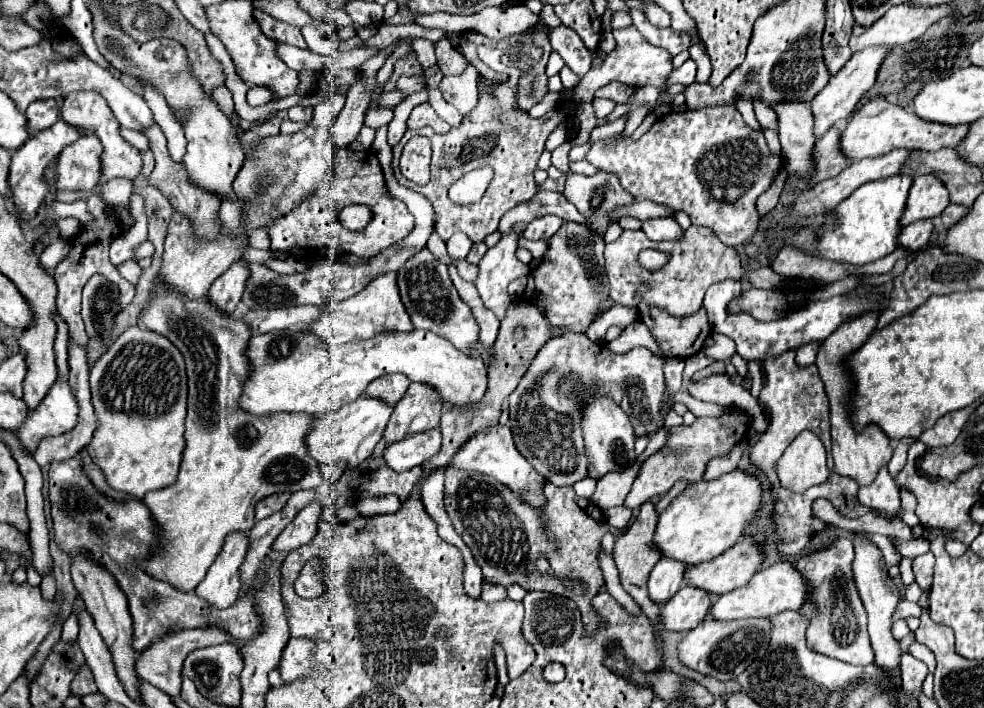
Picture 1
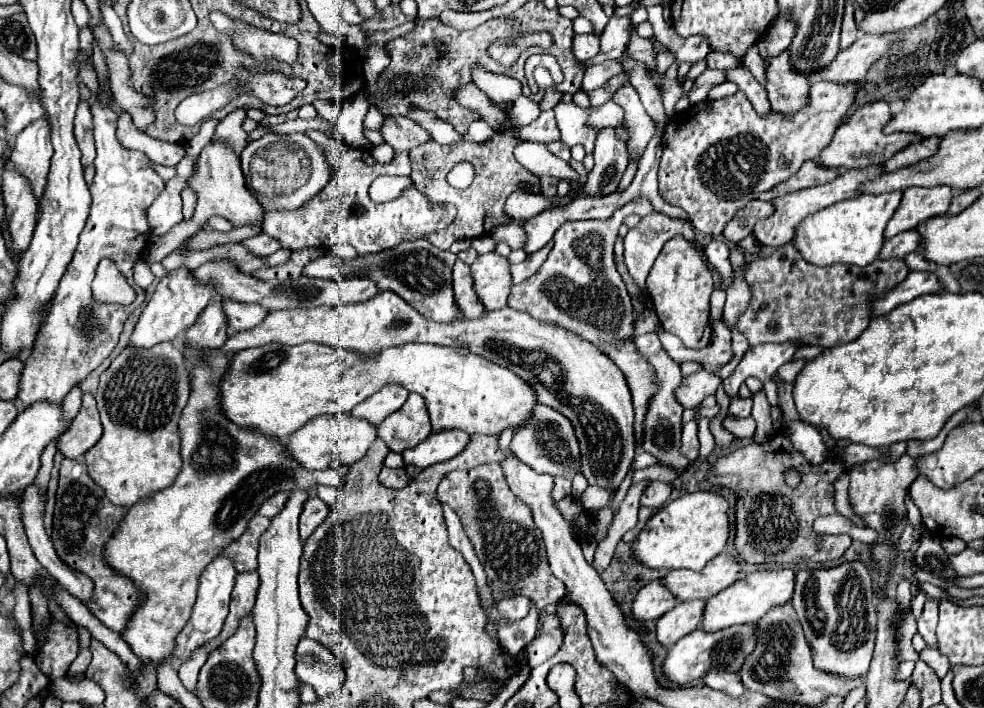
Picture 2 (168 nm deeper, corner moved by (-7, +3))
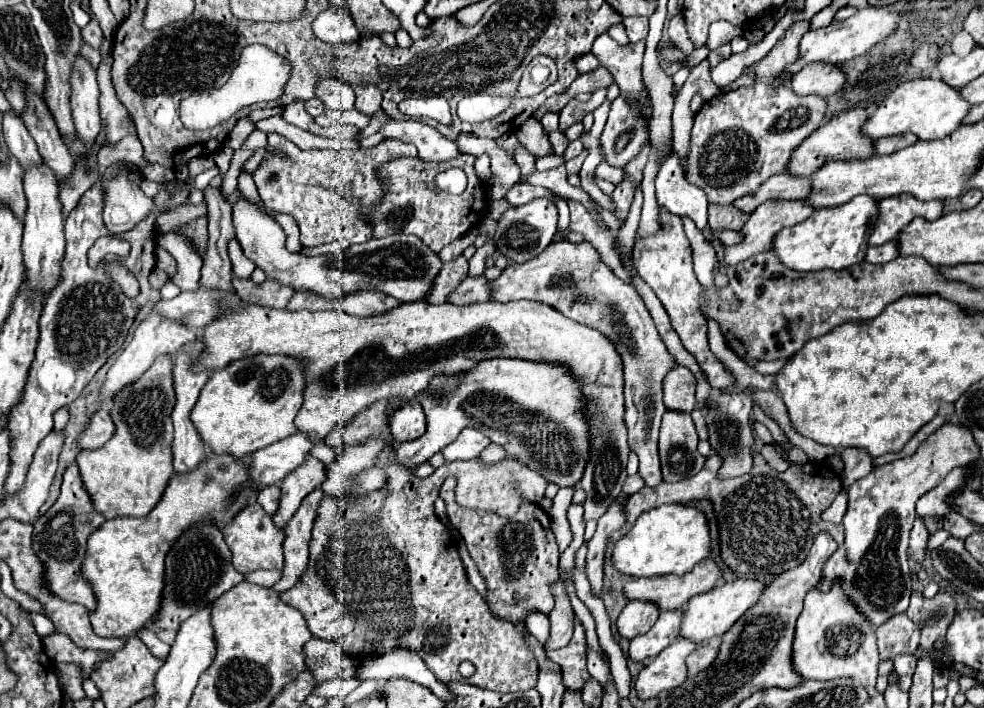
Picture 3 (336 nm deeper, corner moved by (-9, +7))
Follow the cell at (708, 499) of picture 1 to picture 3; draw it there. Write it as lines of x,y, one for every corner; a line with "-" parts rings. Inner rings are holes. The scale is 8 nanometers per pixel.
660,505
642,513
632,529
614,543
612,565
630,577
684,575
710,553
710,533
702,511
690,505

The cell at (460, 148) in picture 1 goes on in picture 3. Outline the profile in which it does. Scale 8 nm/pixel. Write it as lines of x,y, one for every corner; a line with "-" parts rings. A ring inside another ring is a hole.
458,155
452,161
444,163
428,163
422,159
412,159
412,157
396,157
378,169
380,183
384,187
384,197
380,205
364,209
362,215
364,219
372,225
374,237
386,237
394,233
406,233
406,235
416,235
422,239
434,253
438,253
442,247
452,243
454,239
462,237
468,229
476,227
480,219
484,219
488,211
486,203
486,191
480,183
480,177
474,171
474,157
472,155
-
458,167
466,173
468,177
468,187
462,195
450,195
450,193
440,193
434,185
434,177
446,169

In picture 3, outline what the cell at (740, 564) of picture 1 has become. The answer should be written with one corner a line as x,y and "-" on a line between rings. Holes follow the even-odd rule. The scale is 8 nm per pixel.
706,557
706,561
700,561
698,565
694,565
694,569
690,569
690,573
684,573
682,577
632,579
624,585
622,593
626,595
628,601
652,601
660,611
676,611
676,609
682,609
690,601
690,597
712,589
720,577
722,577
722,573
718,571
718,565
710,557

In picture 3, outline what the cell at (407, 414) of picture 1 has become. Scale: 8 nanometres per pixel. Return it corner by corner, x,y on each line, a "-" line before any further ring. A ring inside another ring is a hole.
410,401
400,411
396,411
390,419
390,433
398,443
414,441
422,437
424,431
426,431
426,417
418,401

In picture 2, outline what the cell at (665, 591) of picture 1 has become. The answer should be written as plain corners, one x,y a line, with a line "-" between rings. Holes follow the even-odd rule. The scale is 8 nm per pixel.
654,579
638,591
632,603
632,615
634,619
644,619
644,621
658,619
660,615
664,615
676,605
678,605
676,597
672,597
672,593
668,593
668,589
660,585
660,579

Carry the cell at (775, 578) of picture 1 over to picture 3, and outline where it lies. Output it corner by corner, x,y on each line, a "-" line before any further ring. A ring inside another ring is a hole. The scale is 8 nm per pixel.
734,579
730,583
718,585
702,595
696,595
688,601
684,613
682,613
682,623
680,623
680,637
686,637
694,641
696,645
712,639
712,637
722,637
744,613
758,601
762,595
764,583
754,581
754,579

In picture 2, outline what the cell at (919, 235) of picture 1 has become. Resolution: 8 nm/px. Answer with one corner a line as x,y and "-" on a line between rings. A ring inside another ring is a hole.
910,229
910,231
904,231
892,239
888,239
880,251
880,259
904,259
908,253
916,251
922,243
922,237
916,229

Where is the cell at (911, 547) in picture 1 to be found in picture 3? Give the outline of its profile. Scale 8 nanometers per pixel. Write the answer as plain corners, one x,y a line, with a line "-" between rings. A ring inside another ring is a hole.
840,491
838,497
834,499
834,503
822,513
826,521
834,521
834,523
840,523
842,517
844,517
844,503
848,503
848,493
846,491

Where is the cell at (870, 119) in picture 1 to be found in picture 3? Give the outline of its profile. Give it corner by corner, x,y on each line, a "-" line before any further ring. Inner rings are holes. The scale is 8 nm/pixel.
850,109
840,113
838,117
832,117
828,123
820,125
818,131
814,131
798,149
794,149
794,155
790,157
790,165
786,171
794,177
810,177
816,169
820,169
828,161
846,161
846,159
868,159
874,155
874,145
868,137
860,135
860,127
868,119
864,109

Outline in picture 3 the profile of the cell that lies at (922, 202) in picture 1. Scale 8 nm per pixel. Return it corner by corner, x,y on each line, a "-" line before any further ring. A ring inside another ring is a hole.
908,195
888,197
878,203
878,217
870,233
868,245
882,245
894,241
914,217
934,221
942,215
942,201
916,201

